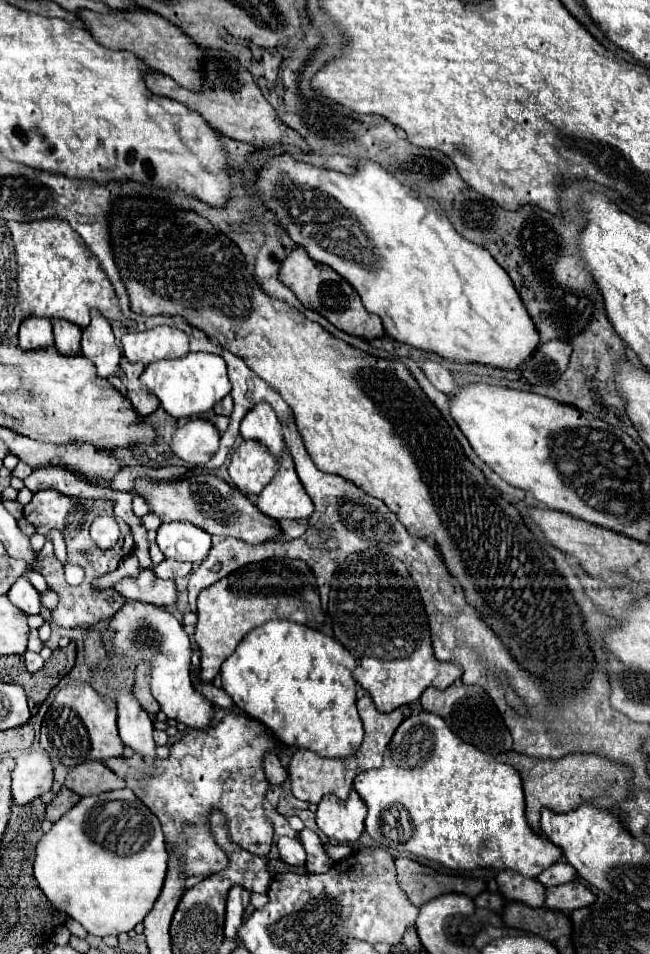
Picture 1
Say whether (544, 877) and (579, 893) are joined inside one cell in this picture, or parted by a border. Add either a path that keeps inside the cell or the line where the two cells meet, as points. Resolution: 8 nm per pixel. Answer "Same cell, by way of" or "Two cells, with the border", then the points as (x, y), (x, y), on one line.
Two cells, with the border (547, 888), (558, 886), (575, 880)

